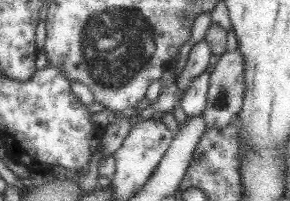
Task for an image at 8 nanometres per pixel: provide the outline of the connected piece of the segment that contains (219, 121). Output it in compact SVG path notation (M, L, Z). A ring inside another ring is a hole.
M225 51L210 72L206 105L201 112L206 129L218 129L235 120L242 107L245 87L241 52Z

